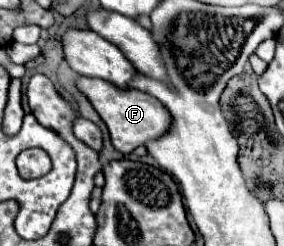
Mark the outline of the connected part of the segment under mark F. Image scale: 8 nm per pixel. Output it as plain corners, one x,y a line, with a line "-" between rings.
81,76
77,80
77,88
91,100
93,108
99,112
101,120
109,128
113,146
123,154
129,154
137,146
143,146
149,140
161,138
163,134
167,134
171,130
171,124
173,124
171,112
159,100
155,100
155,96
149,96
147,92
139,92
133,88
121,90
121,88
117,88
105,80
85,78
85,76

